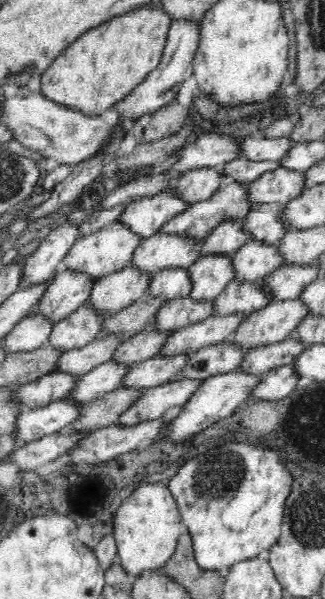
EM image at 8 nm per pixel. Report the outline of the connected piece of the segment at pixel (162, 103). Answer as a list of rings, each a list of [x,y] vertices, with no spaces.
[[[174,19],[157,68],[145,76],[143,81],[131,89],[124,98],[116,101],[107,116],[114,120],[127,121],[130,124],[131,121],[136,122],[139,117],[147,113],[152,114],[164,108],[177,95],[181,85],[194,73],[194,57],[200,25],[201,23],[192,23],[186,19]]]

